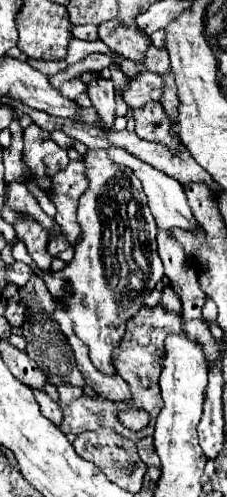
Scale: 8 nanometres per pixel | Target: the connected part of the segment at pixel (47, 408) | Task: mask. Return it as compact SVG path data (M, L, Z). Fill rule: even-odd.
M34 389L34 393L36 393L36 399L38 399L38 403L40 403L42 415L44 415L46 419L50 419L54 425L60 427L60 421L62 421L62 409L60 409L60 405L54 403L48 395L44 395L44 393L40 393L40 391L36 391L36 389Z

